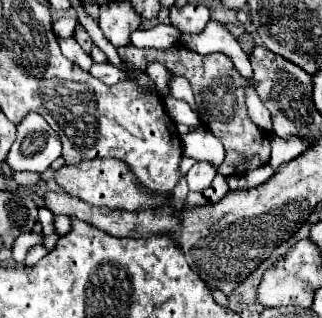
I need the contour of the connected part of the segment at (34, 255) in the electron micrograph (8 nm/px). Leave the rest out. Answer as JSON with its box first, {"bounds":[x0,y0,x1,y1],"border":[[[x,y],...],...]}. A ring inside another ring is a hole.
{"bounds":[24,245,48,267],"border":[[[36,245],[36,247],[32,247],[30,251],[28,251],[28,255],[26,255],[26,261],[24,261],[24,265],[28,265],[28,267],[32,267],[32,265],[36,265],[44,255],[48,253],[48,249],[46,247],[42,247],[42,245]]]}

